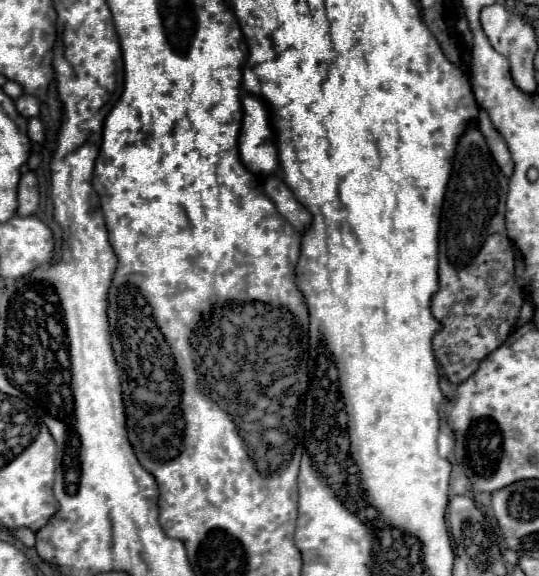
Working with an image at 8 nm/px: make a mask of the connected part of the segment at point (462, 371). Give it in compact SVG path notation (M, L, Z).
M469 123L457 143L453 171L445 193L443 217L439 225L439 291L431 301L433 317L443 325L443 329L433 337L435 357L445 377L453 385L469 379L477 371L479 363L507 341L507 337L515 331L515 323L523 305L523 291L515 277L515 251L505 231L505 199L507 177L493 161L493 155L477 123Z

